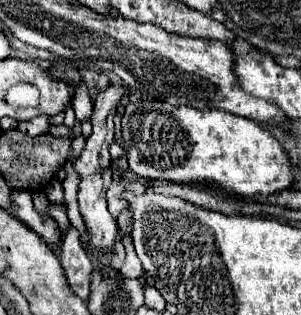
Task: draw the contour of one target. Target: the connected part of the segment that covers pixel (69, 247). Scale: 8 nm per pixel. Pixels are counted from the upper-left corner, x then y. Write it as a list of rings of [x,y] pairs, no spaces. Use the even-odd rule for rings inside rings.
[[[71,226],[63,238],[63,256],[61,264],[67,272],[67,280],[71,284],[71,290],[79,294],[79,298],[89,296],[89,272],[91,272],[91,262],[87,252],[81,246],[79,232]]]

